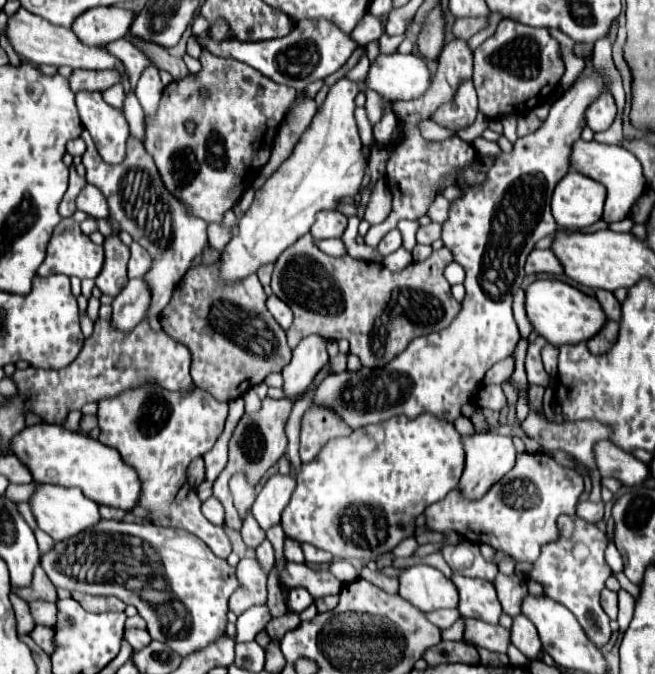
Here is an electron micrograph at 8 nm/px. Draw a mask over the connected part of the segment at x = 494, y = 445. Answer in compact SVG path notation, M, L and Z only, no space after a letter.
M495 430L463 436L463 444L465 444L467 460L465 460L465 470L463 470L459 488L463 490L463 494L467 494L467 498L481 498L489 490L491 484L495 484L499 478L503 478L515 466L517 450L509 436L501 436Z

